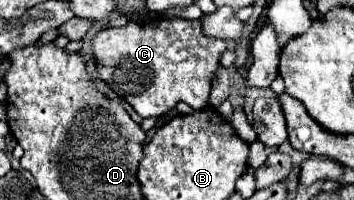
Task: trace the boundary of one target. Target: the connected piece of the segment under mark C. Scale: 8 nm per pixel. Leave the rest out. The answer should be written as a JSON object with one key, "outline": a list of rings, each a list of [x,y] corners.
{"outline":[[[158,19],[156,23],[130,21],[124,27],[100,31],[92,41],[98,77],[128,101],[140,117],[160,117],[180,101],[186,101],[192,109],[204,109],[210,97],[210,81],[224,49],[226,43],[222,39],[202,35],[200,23],[186,19]]]}

